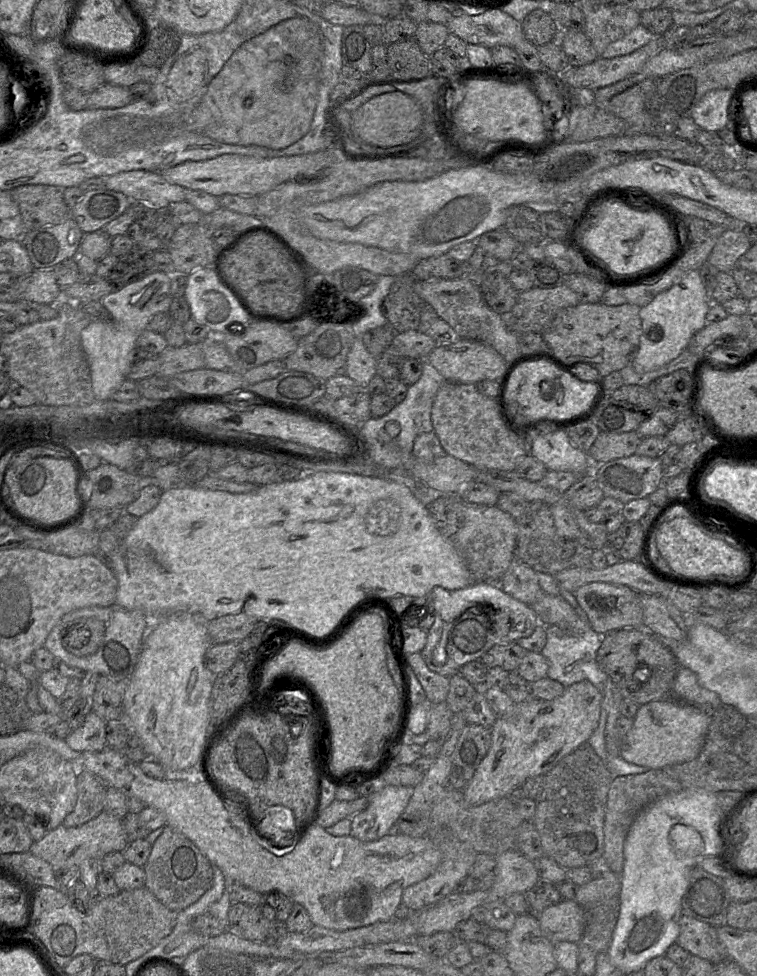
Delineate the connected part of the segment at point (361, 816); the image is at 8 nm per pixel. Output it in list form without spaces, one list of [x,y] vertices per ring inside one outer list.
[[[379,782],[379,788],[372,794],[372,796],[365,796],[370,797],[370,802],[368,806],[363,811],[351,817],[350,835],[356,837],[361,841],[373,841],[387,835],[388,833],[390,833],[390,829],[396,823],[396,821],[404,811],[412,794],[413,794],[413,787],[403,785],[381,784]]]

